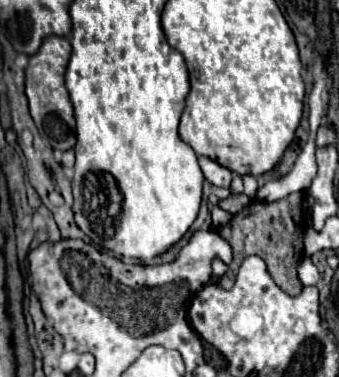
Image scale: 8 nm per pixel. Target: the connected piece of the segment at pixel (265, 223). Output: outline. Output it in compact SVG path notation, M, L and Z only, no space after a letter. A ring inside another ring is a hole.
M303 193L287 195L285 199L265 203L253 201L243 211L233 215L233 219L219 229L219 235L229 241L233 249L233 261L229 271L219 279L223 289L231 289L237 277L237 269L247 255L261 255L265 259L271 277L287 295L299 295L303 285L297 277L297 265L303 259L303 233L305 233L305 219L303 219Z

